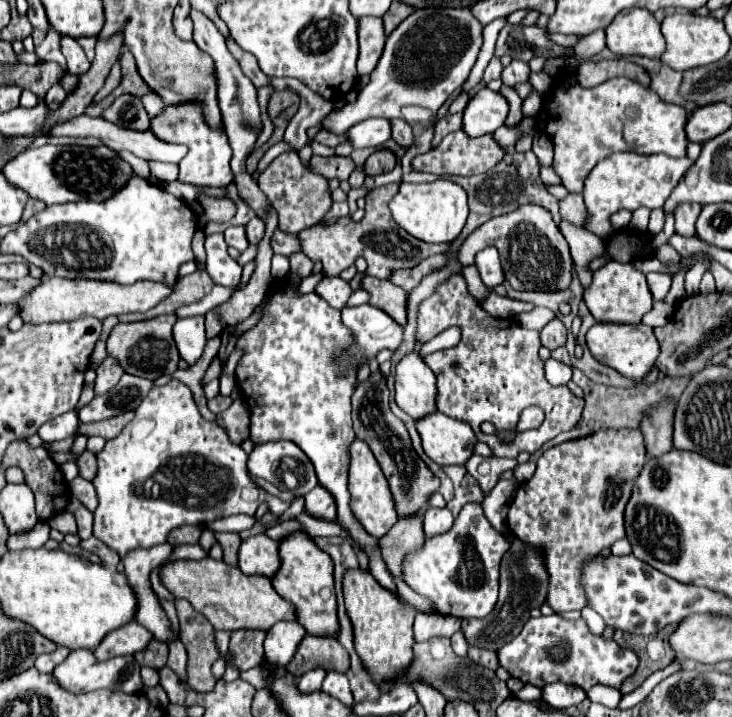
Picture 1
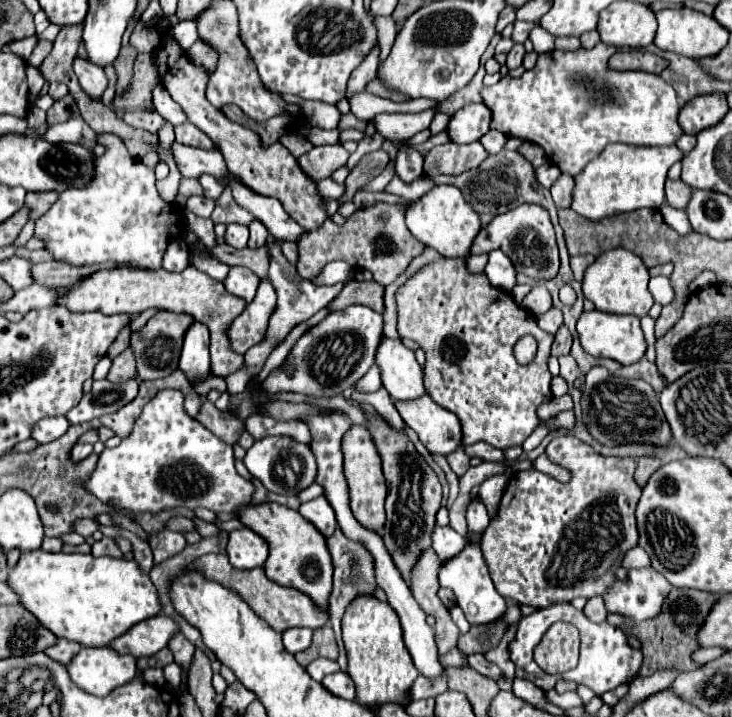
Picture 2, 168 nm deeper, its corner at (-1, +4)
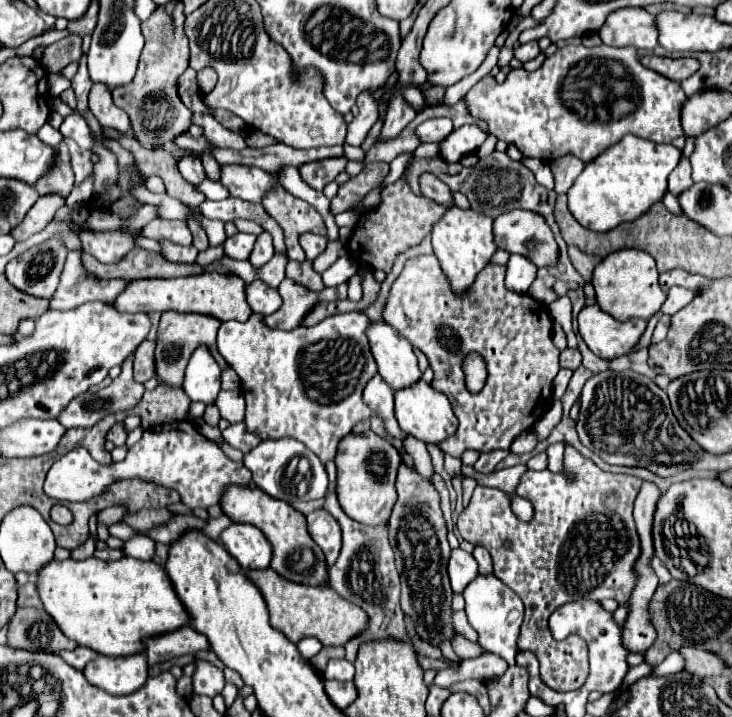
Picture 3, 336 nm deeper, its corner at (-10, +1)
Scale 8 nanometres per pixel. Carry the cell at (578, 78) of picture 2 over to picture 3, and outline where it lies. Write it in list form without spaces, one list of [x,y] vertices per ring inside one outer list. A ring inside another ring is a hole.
[[[565,45],[533,73],[513,69],[501,85],[491,75],[483,77],[465,101],[473,117],[487,121],[491,135],[517,145],[525,157],[543,161],[573,155],[587,165],[627,133],[671,143],[683,135],[679,117],[687,97],[677,81],[643,67],[635,51],[635,47]]]

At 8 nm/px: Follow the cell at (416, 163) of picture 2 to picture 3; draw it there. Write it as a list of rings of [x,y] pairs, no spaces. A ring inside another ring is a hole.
[[[433,173],[419,175],[419,187],[421,187],[421,193],[425,197],[429,197],[429,199],[433,199],[437,203],[443,203],[447,207],[453,205],[453,201],[451,201],[451,189],[439,177],[435,177]]]

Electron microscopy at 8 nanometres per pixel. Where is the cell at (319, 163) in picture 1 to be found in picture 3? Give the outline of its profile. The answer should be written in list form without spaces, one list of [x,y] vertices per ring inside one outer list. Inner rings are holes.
[[[329,157],[329,159],[311,161],[311,163],[301,165],[299,173],[303,181],[307,181],[311,187],[321,191],[327,183],[335,181],[335,177],[341,171],[345,171],[345,165],[347,165],[347,157]]]

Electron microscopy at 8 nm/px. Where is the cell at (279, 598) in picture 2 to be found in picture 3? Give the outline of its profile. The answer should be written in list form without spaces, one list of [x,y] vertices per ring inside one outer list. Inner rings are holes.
[[[271,567],[269,569],[249,569],[245,571],[247,579],[257,585],[261,591],[271,625],[287,635],[289,641],[297,643],[301,637],[317,637],[323,645],[345,645],[351,637],[361,633],[367,623],[367,613],[357,605],[341,599],[329,585],[323,587],[307,587],[299,583],[291,583],[277,575]]]

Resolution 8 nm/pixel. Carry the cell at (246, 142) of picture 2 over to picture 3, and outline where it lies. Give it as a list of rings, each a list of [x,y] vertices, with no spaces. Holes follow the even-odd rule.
[[[275,173],[275,187],[269,189],[263,197],[263,207],[285,231],[289,259],[305,259],[305,253],[297,241],[299,233],[314,232],[323,236],[327,233],[323,219],[319,219],[319,213],[303,199],[297,199],[285,191],[285,187],[279,183],[279,173]]]

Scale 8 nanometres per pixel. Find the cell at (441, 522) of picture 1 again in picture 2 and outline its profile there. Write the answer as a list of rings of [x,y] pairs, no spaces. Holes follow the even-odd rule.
[[[436,526],[432,532],[432,548],[438,554],[440,564],[444,564],[446,560],[450,560],[450,556],[458,556],[458,552],[462,552],[464,538],[450,526]]]

